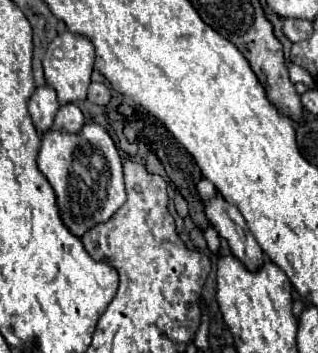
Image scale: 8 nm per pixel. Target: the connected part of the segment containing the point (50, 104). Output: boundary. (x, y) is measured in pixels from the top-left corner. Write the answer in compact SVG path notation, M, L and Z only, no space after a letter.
M48 85L44 87L38 87L28 103L28 109L30 109L30 115L32 115L32 121L38 129L40 135L44 135L46 131L52 129L52 123L54 123L54 115L56 111L60 109L58 105L58 99L56 99L56 91Z

